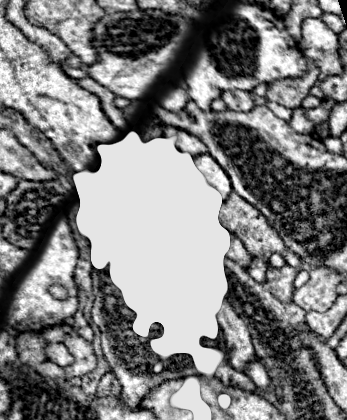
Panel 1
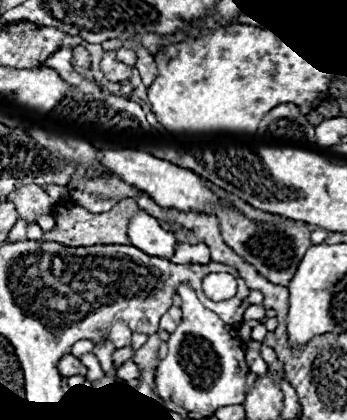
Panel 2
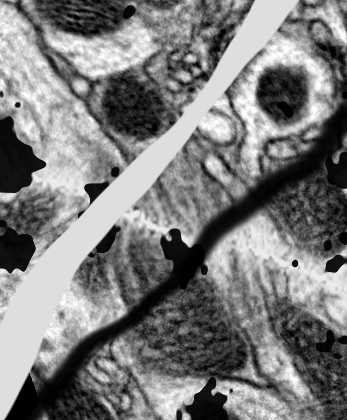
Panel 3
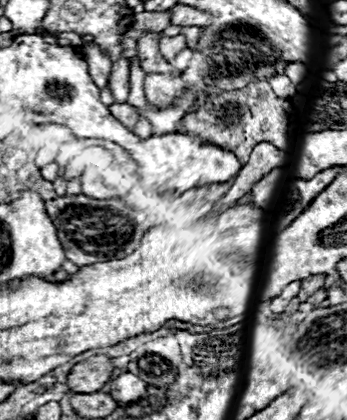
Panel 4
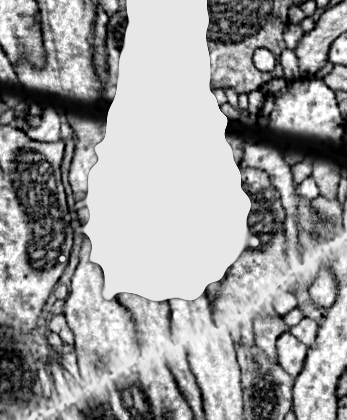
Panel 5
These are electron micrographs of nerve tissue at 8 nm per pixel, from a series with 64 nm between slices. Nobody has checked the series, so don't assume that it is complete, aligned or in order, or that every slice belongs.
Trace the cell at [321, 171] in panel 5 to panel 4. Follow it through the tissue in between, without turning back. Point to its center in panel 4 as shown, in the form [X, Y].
[169, 47]

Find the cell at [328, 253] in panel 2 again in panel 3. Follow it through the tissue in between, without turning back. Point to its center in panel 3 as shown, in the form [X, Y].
[96, 32]

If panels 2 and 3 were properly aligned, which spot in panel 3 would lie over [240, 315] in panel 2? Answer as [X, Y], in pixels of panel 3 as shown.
[198, 83]

